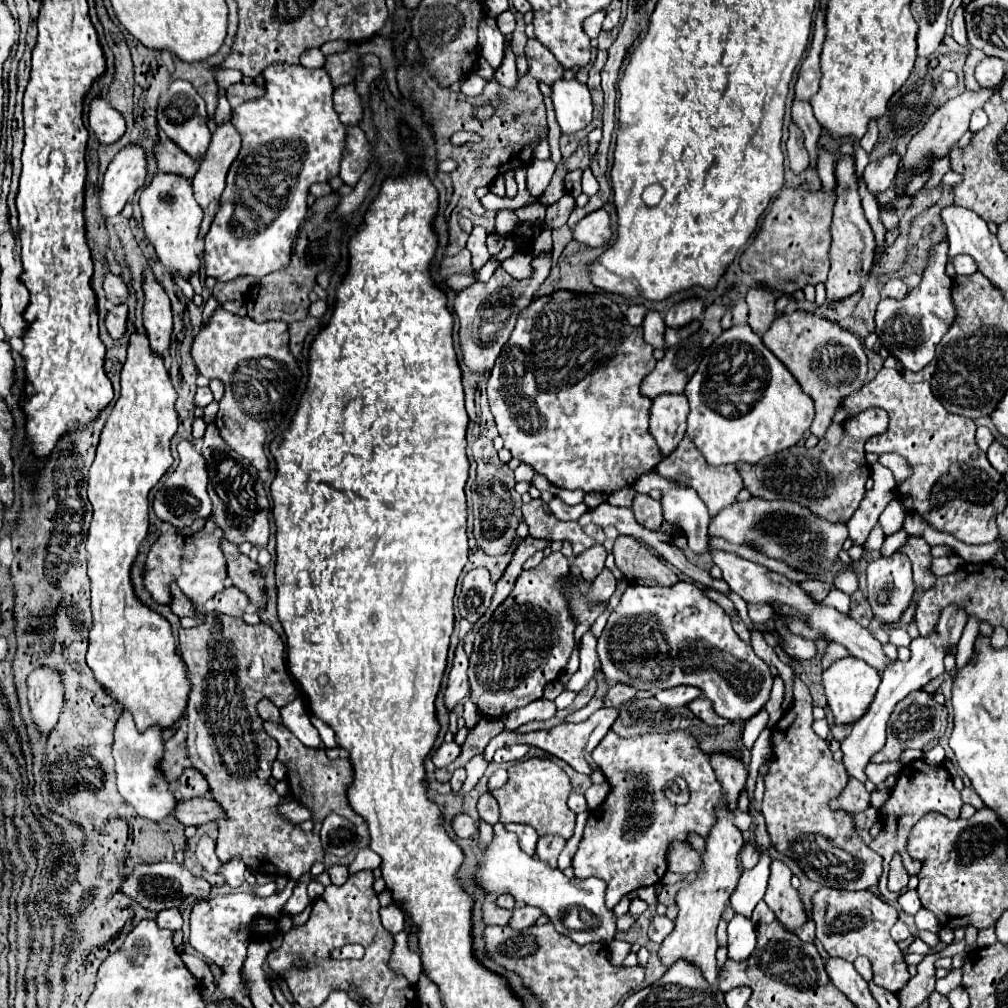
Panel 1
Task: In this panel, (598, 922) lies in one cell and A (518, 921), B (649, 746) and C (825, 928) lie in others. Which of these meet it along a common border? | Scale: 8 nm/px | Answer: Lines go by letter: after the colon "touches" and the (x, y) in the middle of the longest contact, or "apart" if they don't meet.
A: touches (536, 907)
B: touches (606, 887)
C: apart

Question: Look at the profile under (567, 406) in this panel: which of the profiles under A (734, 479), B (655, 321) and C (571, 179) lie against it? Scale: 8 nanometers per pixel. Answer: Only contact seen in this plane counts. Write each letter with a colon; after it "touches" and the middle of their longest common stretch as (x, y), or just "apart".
A: touches (658, 464)
B: touches (645, 339)
C: apart

